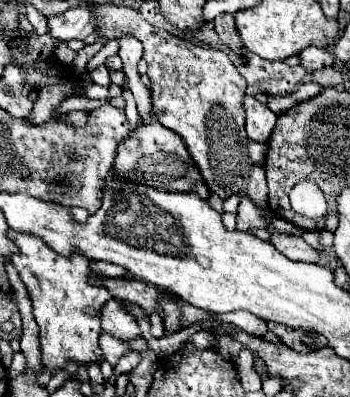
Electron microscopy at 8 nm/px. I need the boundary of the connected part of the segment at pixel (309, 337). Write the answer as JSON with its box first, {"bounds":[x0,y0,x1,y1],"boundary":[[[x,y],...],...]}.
{"bounds":[268,322,328,352],"boundary":[[[268,322],[268,328],[292,350],[296,352],[312,352],[318,348],[324,348],[328,344],[328,340],[316,332],[304,330],[304,328],[290,328],[290,326],[282,326],[282,324],[274,324]]]}

